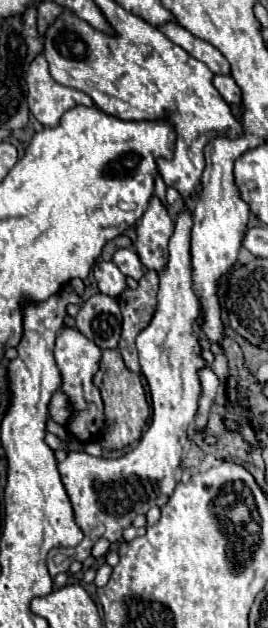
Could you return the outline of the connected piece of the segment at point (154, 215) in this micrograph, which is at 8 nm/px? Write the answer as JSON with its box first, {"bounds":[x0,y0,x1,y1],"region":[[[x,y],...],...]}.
{"bounds":[136,196,174,274],"region":[[[152,196],[148,210],[138,222],[136,228],[136,252],[144,268],[158,274],[164,272],[168,262],[168,240],[172,236],[174,222],[168,216],[166,208],[156,196]]]}

